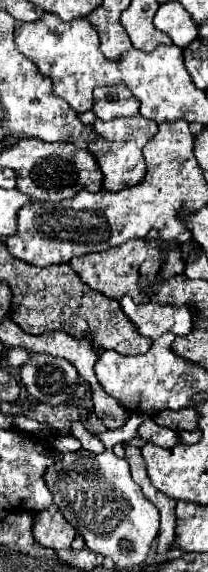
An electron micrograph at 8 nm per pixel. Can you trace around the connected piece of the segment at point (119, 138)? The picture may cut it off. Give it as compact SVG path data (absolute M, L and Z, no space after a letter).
M137 114L131 118L117 118L111 122L95 122L93 128L95 128L95 134L99 134L99 138L89 142L87 150L97 158L97 164L105 174L103 190L119 192L123 188L139 184L147 172L141 150L149 142L149 138L153 138L157 134L157 122L149 122L147 118Z

